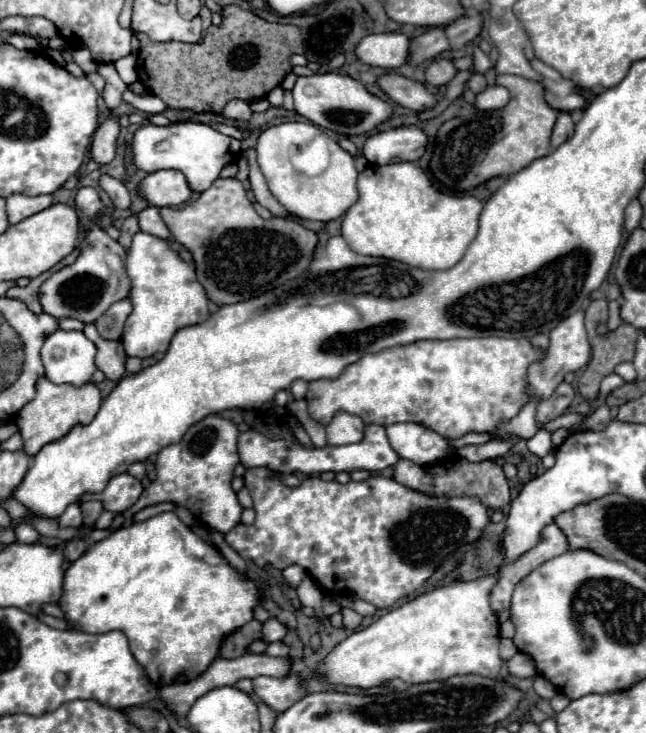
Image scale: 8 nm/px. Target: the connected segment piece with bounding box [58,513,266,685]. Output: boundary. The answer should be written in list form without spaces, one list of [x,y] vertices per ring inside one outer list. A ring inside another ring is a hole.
[[[160,513],[130,527],[122,527],[88,547],[86,553],[68,567],[64,575],[64,593],[58,605],[64,619],[76,631],[124,631],[130,651],[144,667],[148,679],[152,683],[170,685],[200,677],[218,657],[222,641],[238,627],[252,621],[254,609],[262,605],[264,599],[262,581],[234,569],[214,545],[198,537],[176,513]]]

